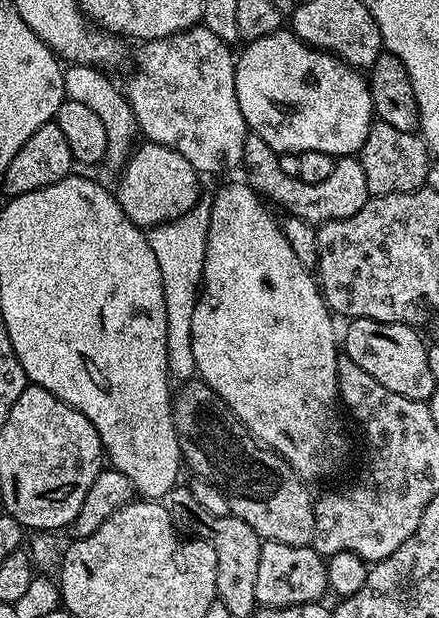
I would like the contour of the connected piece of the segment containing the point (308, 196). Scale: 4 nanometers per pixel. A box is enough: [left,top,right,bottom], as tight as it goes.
[242,132,372,227]

